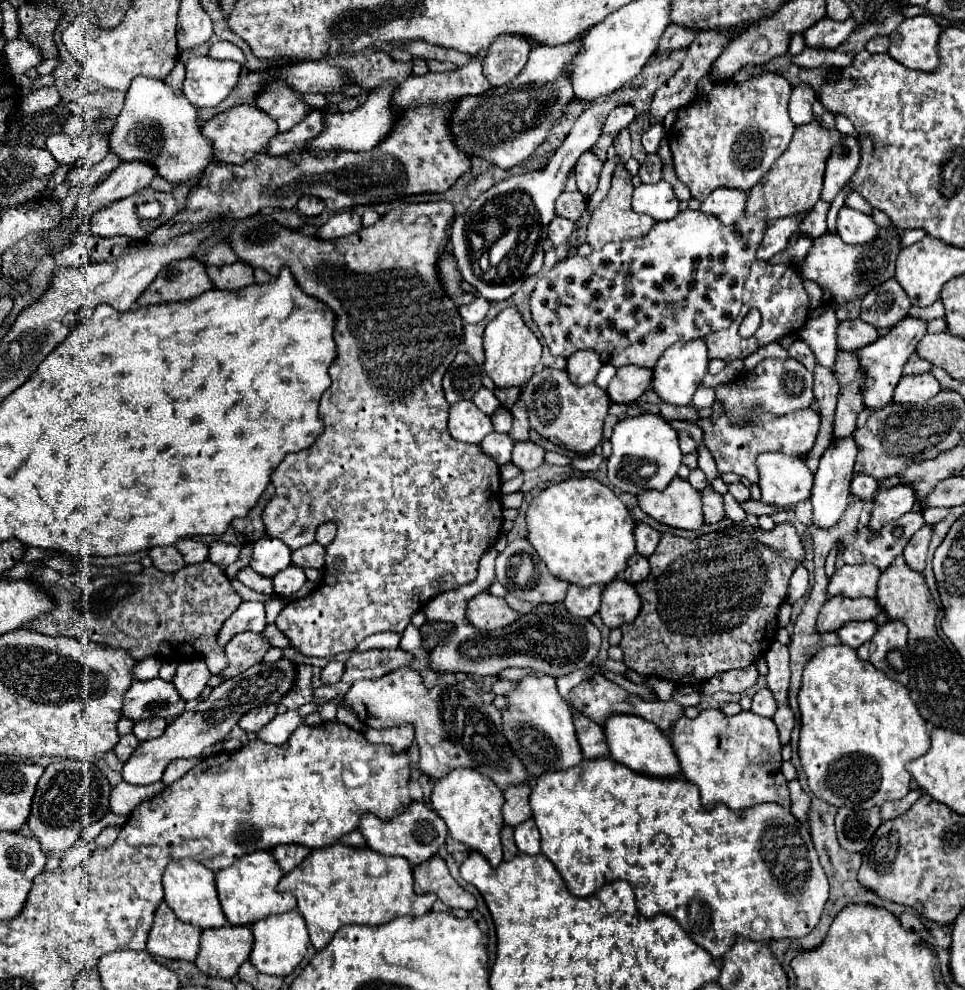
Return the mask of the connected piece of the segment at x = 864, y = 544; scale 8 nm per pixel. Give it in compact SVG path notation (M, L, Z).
M914 508L900 520L886 524L880 532L872 532L868 528L858 530L854 544L846 546L842 558L846 564L864 564L872 562L880 570L886 570L896 556L902 554L908 540L924 526L922 510Z

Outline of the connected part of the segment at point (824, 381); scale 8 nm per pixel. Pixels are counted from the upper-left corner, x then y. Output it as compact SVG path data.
M816 364L814 394L816 394L816 400L820 407L821 424L816 444L806 458L806 464L812 472L816 472L818 469L820 458L832 439L832 420L834 420L834 412L836 412L838 392L840 392L840 388L838 388L834 370Z

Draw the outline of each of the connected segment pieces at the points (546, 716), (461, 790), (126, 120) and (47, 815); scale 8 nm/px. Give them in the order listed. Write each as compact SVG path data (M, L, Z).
M546 674L526 676L520 680L518 688L506 696L510 700L510 708L502 710L504 736L532 776L538 778L546 772L566 770L584 760L576 738L576 728L572 724L572 710L558 694L554 678Z
M458 768L450 772L448 776L440 778L438 784L434 784L430 804L438 812L438 816L444 818L444 822L448 824L450 836L456 842L462 842L468 848L480 852L490 862L490 866L498 868L498 864L502 862L500 830L502 830L504 796L502 796L502 790L490 778L468 768Z
M136 76L126 92L122 112L116 118L116 126L110 130L110 152L122 162L150 162L158 176L170 184L186 184L200 178L206 164L214 160L210 140L202 136L200 112L186 98L184 92L174 92L160 78Z
M86 760L52 762L38 782L32 802L32 814L28 818L28 826L40 840L42 850L64 852L72 848L86 826L102 820L110 812L110 792L112 786L96 764Z

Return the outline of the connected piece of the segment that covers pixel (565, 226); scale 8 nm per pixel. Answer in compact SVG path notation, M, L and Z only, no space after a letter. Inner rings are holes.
M556 216L556 218L550 222L550 226L548 226L548 238L552 240L554 248L562 246L562 244L568 240L568 236L572 234L572 230L574 230L574 222Z

